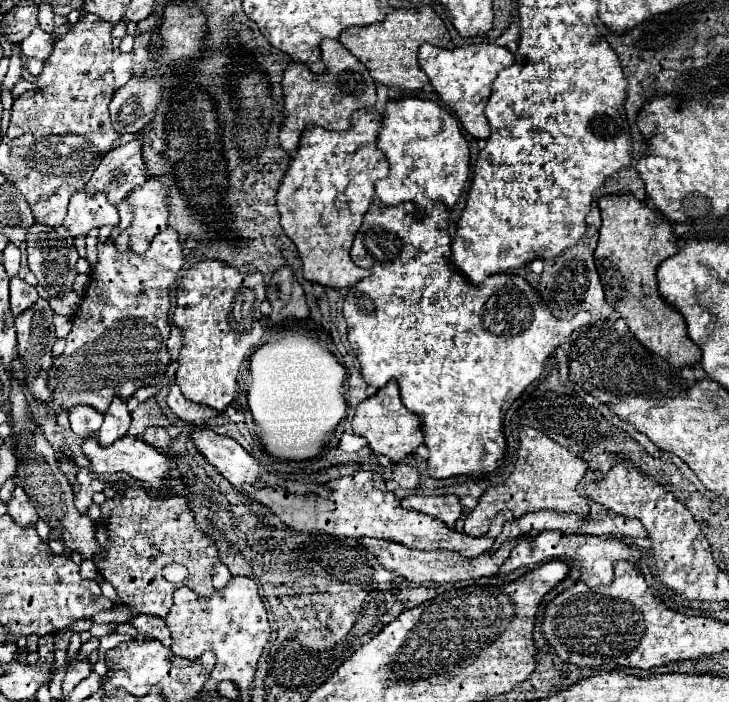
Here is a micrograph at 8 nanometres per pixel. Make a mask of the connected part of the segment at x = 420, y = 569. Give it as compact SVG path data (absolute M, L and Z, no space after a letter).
M359 538L361 546L369 552L373 552L373 556L379 560L379 564L387 570L393 570L397 574L401 574L405 580L411 582L437 582L437 584L445 584L445 582L457 582L457 580L469 580L469 578L481 578L481 576L491 576L497 574L497 570L501 568L501 564L505 562L505 558L509 556L509 550L513 550L513 546L517 542L509 542L509 546L501 546L499 550L495 550L493 554L485 554L479 558L465 558L457 552L449 552L449 550L431 550L431 552L423 552L423 550L409 550L405 546L397 546L397 542L385 542L385 540L373 540L373 538Z

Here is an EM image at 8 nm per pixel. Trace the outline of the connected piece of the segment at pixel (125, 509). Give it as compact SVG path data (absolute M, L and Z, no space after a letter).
M127 488L123 496L103 502L101 516L97 520L97 538L109 552L109 558L97 562L97 568L117 590L121 602L133 608L133 612L167 616L175 586L163 578L165 564L183 564L189 570L183 584L193 592L213 592L211 570L219 562L217 546L203 534L189 510L187 498L179 494L153 498L145 488Z

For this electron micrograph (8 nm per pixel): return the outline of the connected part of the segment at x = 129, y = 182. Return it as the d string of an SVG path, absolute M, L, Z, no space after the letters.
M139 132L133 142L109 150L85 188L89 192L107 192L109 202L119 204L129 192L145 184L149 170L143 160L143 140L145 132Z

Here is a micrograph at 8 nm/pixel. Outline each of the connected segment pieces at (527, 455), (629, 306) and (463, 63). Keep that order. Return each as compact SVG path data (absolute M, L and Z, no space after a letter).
M521 426L519 428L519 456L515 462L513 474L507 478L505 486L489 488L481 498L475 510L469 512L465 518L465 534L469 536L483 536L493 518L503 512L511 510L513 518L521 518L533 510L549 508L555 512L575 512L581 518L589 516L589 504L585 498L581 498L575 488L581 482L581 478L587 472L587 462L573 456L567 448L545 436L541 430Z
M623 194L623 196L603 196L599 198L599 208L601 208L601 230L599 230L599 244L595 248L595 266L601 278L601 284L605 288L605 300L611 304L621 318L627 320L629 332L637 338L641 346L645 346L651 354L665 358L669 366L673 368L685 368L685 366L695 366L701 360L701 350L697 344L693 344L687 336L685 320L675 310L667 300L661 298L659 288L657 288L657 268L663 260L673 256L677 252L677 244L673 242L673 228L667 218L657 214L655 210L647 208L643 202L639 202L633 194Z
M423 44L419 48L419 66L429 76L439 98L451 108L451 112L455 112L455 116L463 122L465 130L473 138L483 140L491 134L491 126L483 114L483 108L491 94L491 84L503 68L511 66L513 60L513 54L497 44L471 44L455 50L437 48L431 44Z

